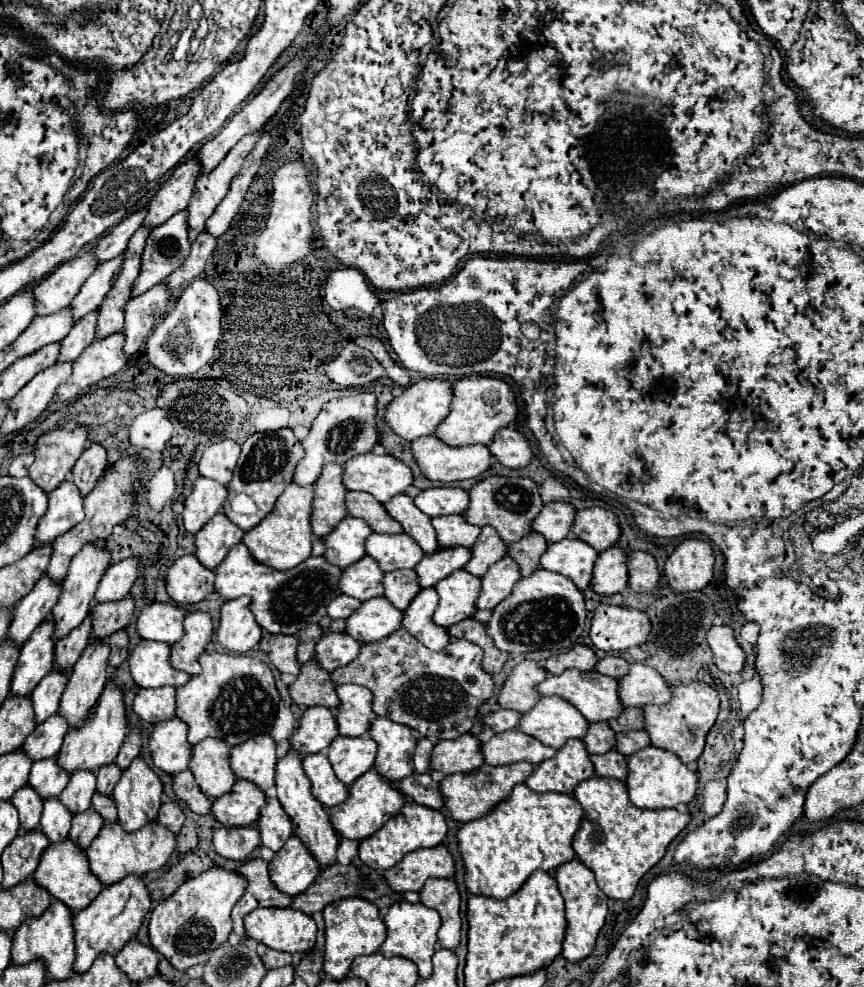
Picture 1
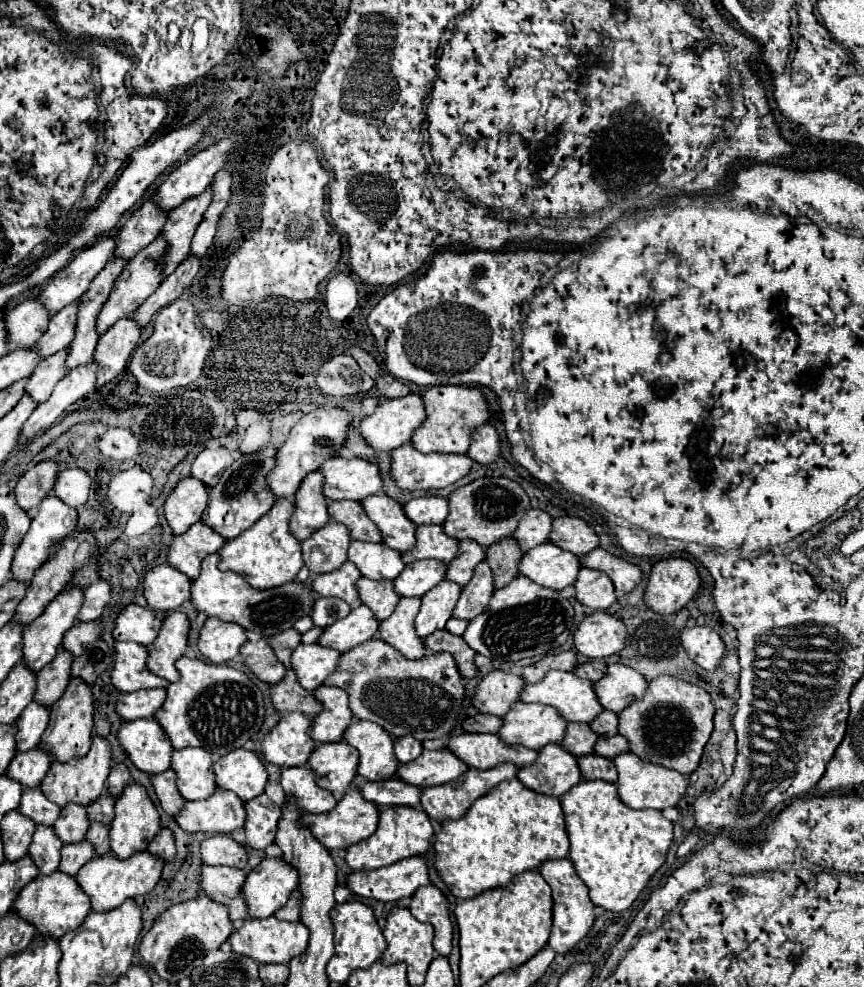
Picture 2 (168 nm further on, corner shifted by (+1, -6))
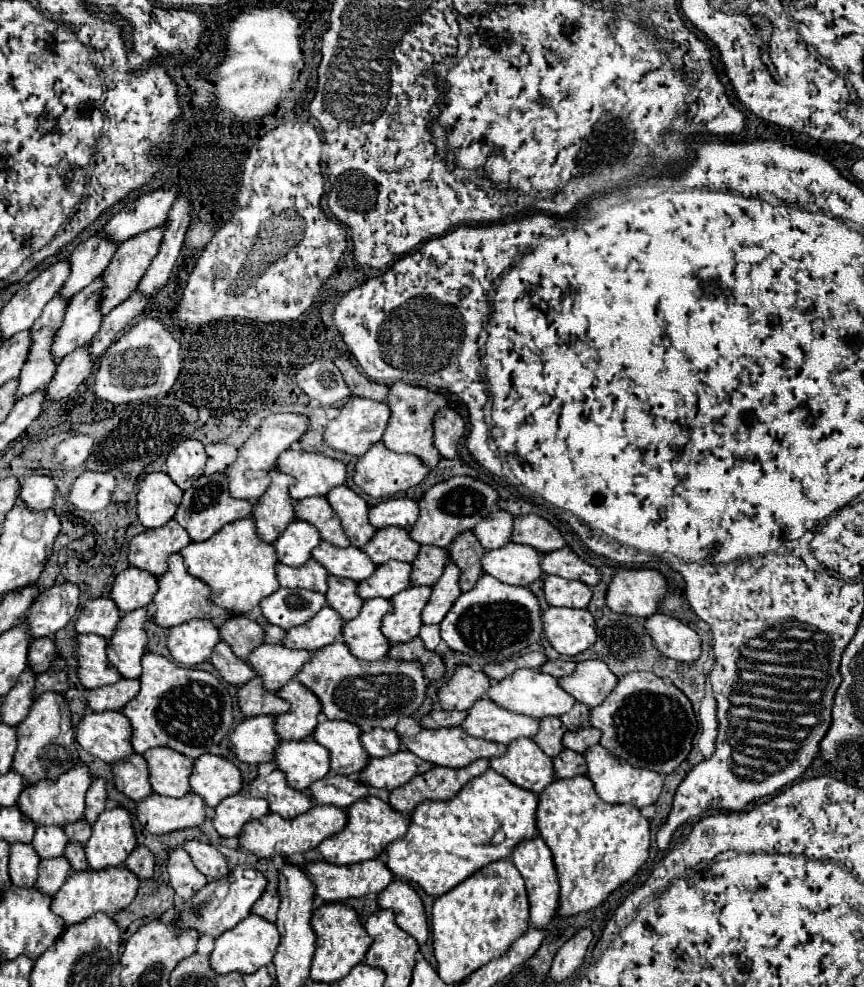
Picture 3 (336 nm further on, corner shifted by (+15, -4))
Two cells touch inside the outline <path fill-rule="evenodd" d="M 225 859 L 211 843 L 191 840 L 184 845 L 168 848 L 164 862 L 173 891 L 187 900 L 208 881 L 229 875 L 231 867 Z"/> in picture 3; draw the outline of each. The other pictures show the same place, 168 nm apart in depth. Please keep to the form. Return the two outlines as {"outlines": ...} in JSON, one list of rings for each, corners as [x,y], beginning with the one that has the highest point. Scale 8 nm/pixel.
{"outlines":[[[[191,840],[186,841],[182,848],[189,854],[197,871],[208,881],[219,880],[229,875],[231,867],[228,861],[211,843]]],[[[182,845],[168,848],[168,855],[164,858],[164,862],[173,891],[184,900],[192,898],[195,892],[208,882],[208,879],[197,871]]]]}

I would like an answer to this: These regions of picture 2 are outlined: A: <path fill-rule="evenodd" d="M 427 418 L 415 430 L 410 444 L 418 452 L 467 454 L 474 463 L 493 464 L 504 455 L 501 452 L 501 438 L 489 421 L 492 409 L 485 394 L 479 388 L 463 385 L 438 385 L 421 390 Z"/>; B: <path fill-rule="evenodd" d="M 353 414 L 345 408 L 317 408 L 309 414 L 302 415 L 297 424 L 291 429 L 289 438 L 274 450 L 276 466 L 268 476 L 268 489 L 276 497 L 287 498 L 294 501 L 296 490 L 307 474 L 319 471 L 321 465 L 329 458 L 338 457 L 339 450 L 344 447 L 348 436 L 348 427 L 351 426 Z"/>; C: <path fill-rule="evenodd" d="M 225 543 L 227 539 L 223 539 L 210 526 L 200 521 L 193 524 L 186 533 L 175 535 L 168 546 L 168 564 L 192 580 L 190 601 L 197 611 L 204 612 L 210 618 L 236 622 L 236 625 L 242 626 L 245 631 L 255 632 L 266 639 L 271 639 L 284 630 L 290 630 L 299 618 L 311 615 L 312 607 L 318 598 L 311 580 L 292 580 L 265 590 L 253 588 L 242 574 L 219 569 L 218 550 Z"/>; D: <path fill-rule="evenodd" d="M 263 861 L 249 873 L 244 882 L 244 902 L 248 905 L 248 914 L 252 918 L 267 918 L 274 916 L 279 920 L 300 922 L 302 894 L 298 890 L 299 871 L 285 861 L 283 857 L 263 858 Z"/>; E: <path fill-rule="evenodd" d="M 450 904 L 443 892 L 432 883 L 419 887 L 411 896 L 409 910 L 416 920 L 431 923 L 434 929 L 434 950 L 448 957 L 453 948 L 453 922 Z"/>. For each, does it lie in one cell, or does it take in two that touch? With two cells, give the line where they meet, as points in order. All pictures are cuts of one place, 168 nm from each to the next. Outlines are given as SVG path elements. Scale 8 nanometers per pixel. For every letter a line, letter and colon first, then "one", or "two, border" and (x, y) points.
A: two, border (488, 423), (481, 425), (471, 435), (467, 453)
B: one
C: two, border (217, 553), (209, 553), (202, 560), (199, 574), (192, 580)
D: two, border (297, 890), (274, 912), (275, 914)
E: one

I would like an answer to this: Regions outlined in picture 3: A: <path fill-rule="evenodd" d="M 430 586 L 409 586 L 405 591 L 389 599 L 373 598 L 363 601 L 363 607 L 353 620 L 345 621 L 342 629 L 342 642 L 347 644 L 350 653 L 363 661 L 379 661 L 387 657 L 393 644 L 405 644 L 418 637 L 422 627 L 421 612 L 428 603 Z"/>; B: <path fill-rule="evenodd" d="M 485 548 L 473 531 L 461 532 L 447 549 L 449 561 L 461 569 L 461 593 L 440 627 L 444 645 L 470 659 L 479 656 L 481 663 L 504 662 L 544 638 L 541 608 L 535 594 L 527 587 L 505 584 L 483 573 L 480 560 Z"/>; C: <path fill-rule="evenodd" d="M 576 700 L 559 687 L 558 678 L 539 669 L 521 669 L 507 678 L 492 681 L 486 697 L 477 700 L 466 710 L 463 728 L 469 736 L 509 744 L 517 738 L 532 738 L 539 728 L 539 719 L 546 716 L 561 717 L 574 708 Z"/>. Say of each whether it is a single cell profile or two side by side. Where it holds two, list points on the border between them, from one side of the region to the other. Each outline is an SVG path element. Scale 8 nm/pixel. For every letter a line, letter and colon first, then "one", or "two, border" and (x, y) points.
A: two, border (388, 599), (391, 608), (382, 618), (380, 632), (391, 645)
B: two, border (484, 573), (471, 588), (461, 592)
C: two, border (486, 697), (509, 711), (523, 713), (538, 720)

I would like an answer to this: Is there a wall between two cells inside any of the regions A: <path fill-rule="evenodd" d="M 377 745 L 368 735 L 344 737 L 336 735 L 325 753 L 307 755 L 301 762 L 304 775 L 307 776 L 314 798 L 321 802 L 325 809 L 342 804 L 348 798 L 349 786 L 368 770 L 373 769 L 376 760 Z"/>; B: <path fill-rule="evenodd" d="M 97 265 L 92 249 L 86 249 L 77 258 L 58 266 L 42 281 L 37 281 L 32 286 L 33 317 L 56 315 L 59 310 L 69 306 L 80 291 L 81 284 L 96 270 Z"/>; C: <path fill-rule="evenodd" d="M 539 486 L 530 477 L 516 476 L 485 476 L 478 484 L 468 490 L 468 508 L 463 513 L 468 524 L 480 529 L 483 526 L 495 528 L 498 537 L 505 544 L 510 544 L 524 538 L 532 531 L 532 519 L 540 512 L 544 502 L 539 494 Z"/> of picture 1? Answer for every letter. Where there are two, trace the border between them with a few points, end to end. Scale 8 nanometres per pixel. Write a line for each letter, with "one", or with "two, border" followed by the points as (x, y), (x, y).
A: two, border (325, 753), (324, 755), (336, 777), (348, 787)
B: one
C: one

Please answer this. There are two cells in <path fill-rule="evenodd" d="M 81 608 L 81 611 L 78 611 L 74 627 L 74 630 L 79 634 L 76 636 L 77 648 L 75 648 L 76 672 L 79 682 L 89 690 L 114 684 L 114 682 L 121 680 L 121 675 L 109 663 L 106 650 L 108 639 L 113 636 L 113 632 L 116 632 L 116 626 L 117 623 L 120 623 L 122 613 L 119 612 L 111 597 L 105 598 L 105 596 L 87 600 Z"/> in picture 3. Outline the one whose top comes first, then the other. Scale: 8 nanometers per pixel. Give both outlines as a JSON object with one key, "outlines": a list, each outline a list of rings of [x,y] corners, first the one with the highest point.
{"outlines":[[[[111,597],[92,598],[87,600],[81,608],[74,627],[78,634],[97,634],[106,639],[113,636],[122,613],[119,612]]],[[[79,634],[76,638],[76,672],[85,688],[92,690],[121,680],[106,654],[108,639],[97,634]]]]}

